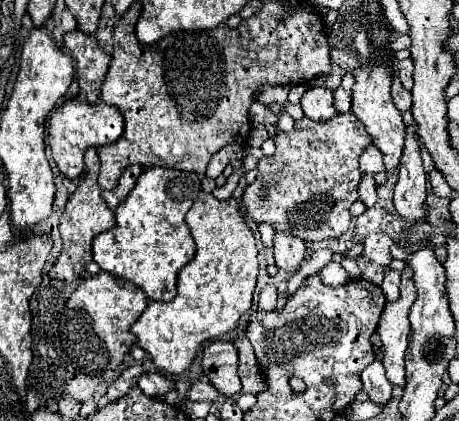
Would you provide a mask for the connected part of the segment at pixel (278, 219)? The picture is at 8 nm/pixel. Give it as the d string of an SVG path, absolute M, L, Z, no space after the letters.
M352 111L338 113L324 123L316 123L304 117L294 123L292 131L278 133L274 141L278 147L276 155L264 157L258 163L258 177L244 191L242 203L246 213L256 223L270 223L274 229L288 231L304 241L324 241L346 233L350 225L350 205L356 201L358 183L362 179L358 157L362 155L362 149L366 149L366 145L372 145L372 137L368 135L366 127L358 121L358 117L354 117Z

